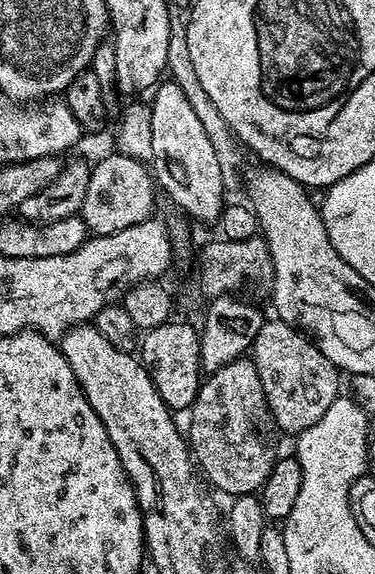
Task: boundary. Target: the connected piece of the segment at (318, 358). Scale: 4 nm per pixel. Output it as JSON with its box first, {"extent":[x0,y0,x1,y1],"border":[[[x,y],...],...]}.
{"extent":[250,319,340,436],"border":[[[282,319],[263,321],[251,346],[250,357],[262,382],[265,405],[269,406],[279,428],[291,436],[316,424],[340,396],[340,371],[320,352],[313,339]]]}

